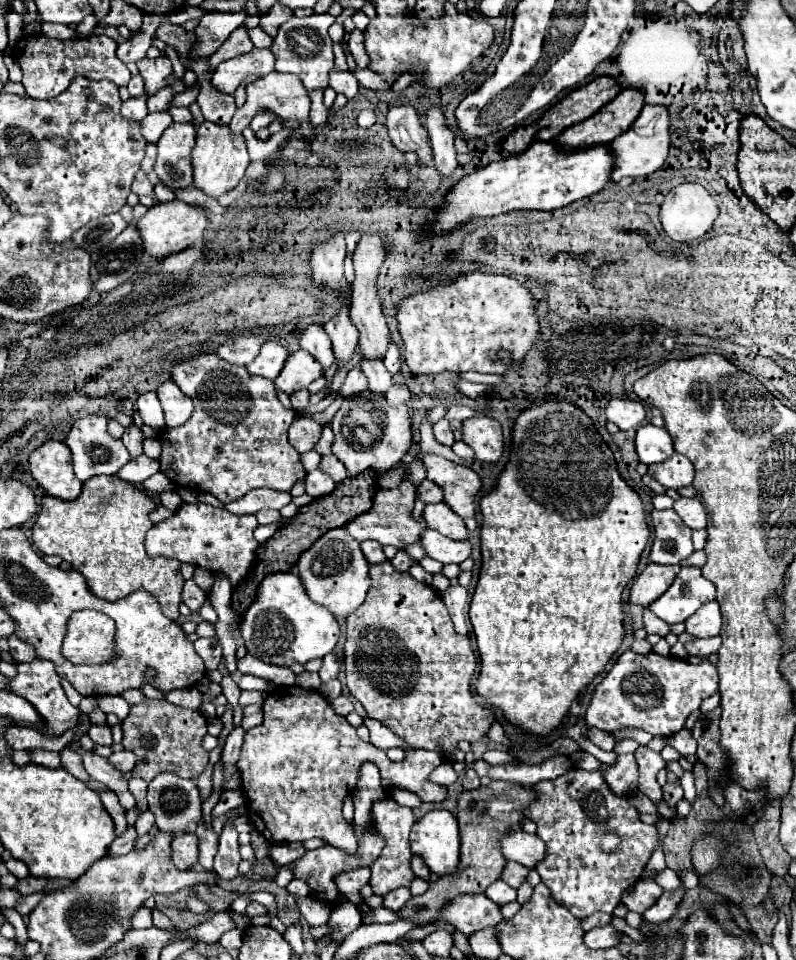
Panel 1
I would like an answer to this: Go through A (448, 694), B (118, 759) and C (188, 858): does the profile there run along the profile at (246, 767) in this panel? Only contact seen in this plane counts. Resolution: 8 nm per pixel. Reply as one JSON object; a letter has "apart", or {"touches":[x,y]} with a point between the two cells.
{"A":{"touches":[433,751]},"B":"apart","C":"apart"}

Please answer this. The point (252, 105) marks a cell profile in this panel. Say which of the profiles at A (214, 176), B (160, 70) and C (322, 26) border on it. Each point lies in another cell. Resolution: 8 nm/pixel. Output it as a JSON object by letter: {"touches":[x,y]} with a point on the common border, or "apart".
{"A":{"touches":[232,131]},"B":"apart","C":{"touches":[296,76]}}

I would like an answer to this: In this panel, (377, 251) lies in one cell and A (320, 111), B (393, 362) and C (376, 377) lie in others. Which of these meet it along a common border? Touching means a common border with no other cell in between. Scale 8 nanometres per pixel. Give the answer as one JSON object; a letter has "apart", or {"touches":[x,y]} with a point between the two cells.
{"A":"apart","B":{"touches":[387,349]},"C":{"touches":[372,358]}}

